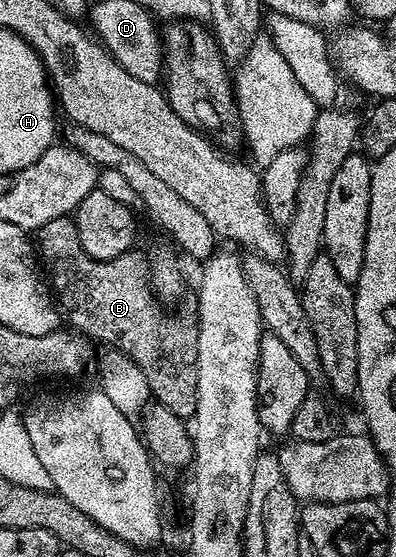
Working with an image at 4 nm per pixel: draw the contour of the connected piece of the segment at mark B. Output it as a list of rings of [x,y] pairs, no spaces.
[[[62,215],[39,228],[37,255],[49,276],[49,283],[57,296],[58,306],[65,312],[66,322],[68,319],[72,323],[68,324],[88,340],[100,339],[101,342],[108,343],[105,344],[108,348],[120,351],[133,360],[151,383],[154,402],[165,405],[177,418],[184,421],[190,420],[197,409],[197,377],[199,376],[197,319],[194,314],[171,315],[168,319],[163,316],[162,309],[155,304],[156,296],[149,282],[149,263],[143,260],[139,249],[129,250],[121,257],[110,259],[107,263],[97,261],[89,253],[85,253],[85,249],[81,247],[74,218]]]

